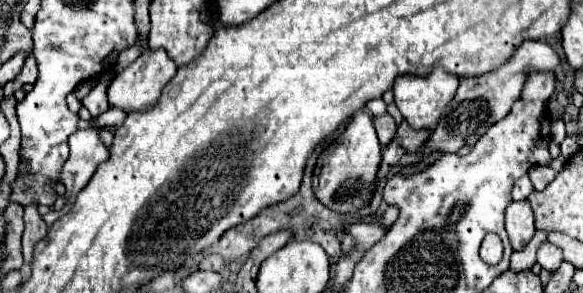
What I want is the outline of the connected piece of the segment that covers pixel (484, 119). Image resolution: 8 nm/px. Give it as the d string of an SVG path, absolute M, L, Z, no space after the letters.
M527 40L513 52L513 56L503 66L487 72L485 76L461 78L455 98L443 110L439 124L435 126L435 130L431 132L431 136L427 140L429 150L441 152L441 154L445 154L445 152L453 154L453 152L459 152L463 146L473 146L487 132L487 128L493 126L495 122L499 122L501 118L505 118L509 114L513 102L519 100L523 84L527 80L525 68L543 72L543 70L555 70L557 64L559 64L559 56L547 42Z

